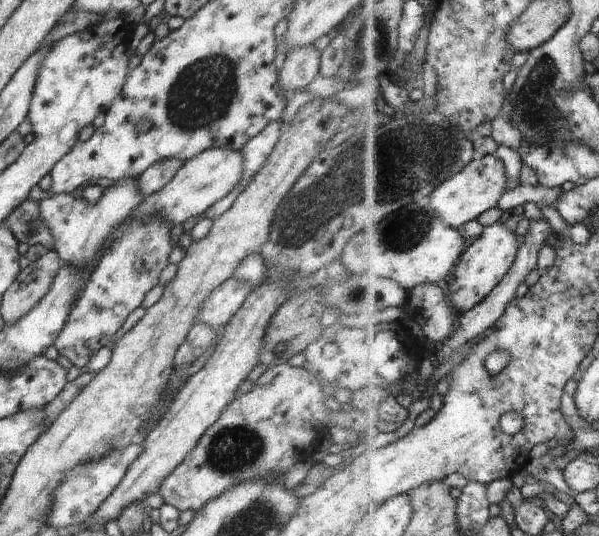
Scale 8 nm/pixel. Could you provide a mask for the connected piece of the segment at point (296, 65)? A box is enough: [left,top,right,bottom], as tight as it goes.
[278,44,320,90]

